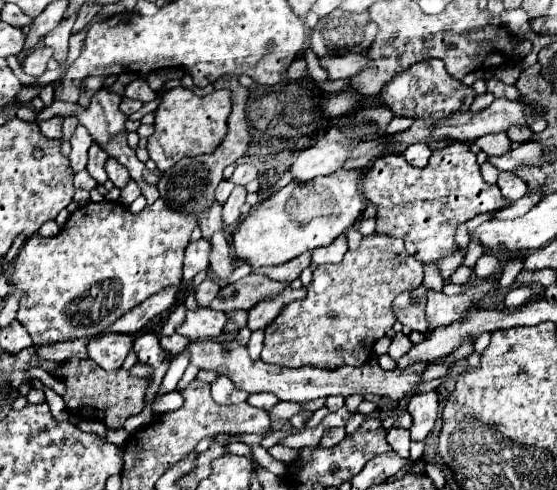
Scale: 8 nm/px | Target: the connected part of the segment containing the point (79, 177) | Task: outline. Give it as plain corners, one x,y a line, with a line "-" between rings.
79,171
73,181
75,181
75,187
77,187
77,189
87,189
87,191
91,191
91,189
97,187
97,181
93,181
93,179
87,175
87,171

